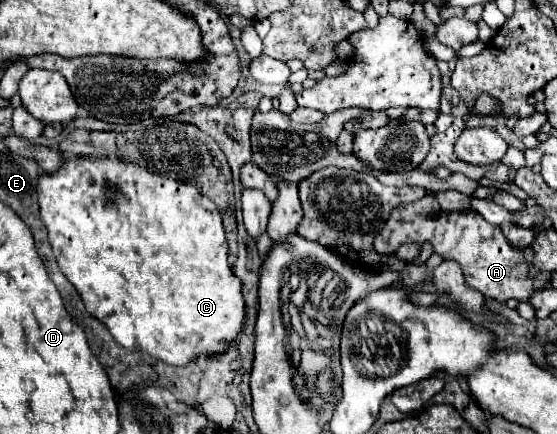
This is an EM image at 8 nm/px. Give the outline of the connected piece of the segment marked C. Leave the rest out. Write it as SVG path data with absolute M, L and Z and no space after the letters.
M75 157L73 161L63 163L55 175L41 175L39 177L39 207L41 207L41 219L49 231L49 241L55 253L55 259L59 263L59 269L63 275L75 285L79 291L87 311L97 317L101 323L107 325L111 335L127 349L131 351L143 351L157 361L163 361L173 367L187 367L191 361L197 361L199 357L217 357L223 351L227 351L229 343L239 335L243 321L245 321L245 299L243 299L243 283L241 279L233 273L227 255L227 239L225 239L225 229L221 223L221 213L217 205L201 195L193 185L173 181L161 175L155 175L147 169L141 169L131 163L123 161L113 161L113 159L101 159L101 161L89 161L87 157Z

